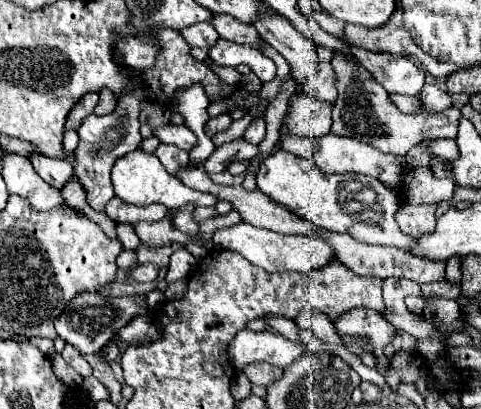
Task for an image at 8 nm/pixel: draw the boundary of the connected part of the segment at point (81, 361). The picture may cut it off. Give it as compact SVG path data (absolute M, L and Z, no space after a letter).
M64 345L64 351L62 351L62 357L66 359L66 363L70 363L82 377L88 377L88 375L92 375L92 367L90 367L90 363L80 355L80 351L78 349L74 349L72 345Z

